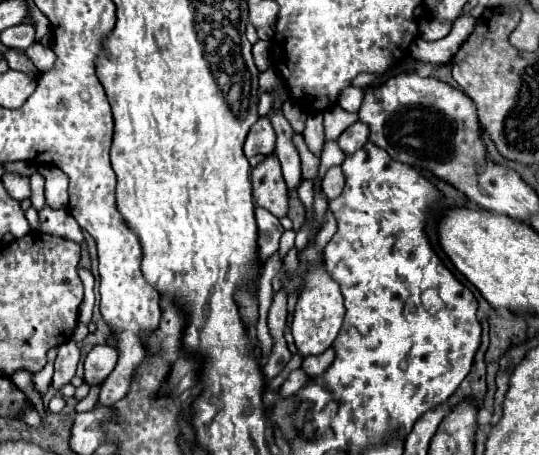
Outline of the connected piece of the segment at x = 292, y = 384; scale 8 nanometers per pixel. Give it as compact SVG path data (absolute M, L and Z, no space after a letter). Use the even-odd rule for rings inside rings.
M301 369L292 372L280 387L280 394L282 397L288 397L295 394L299 389L307 384L309 379L310 377Z

